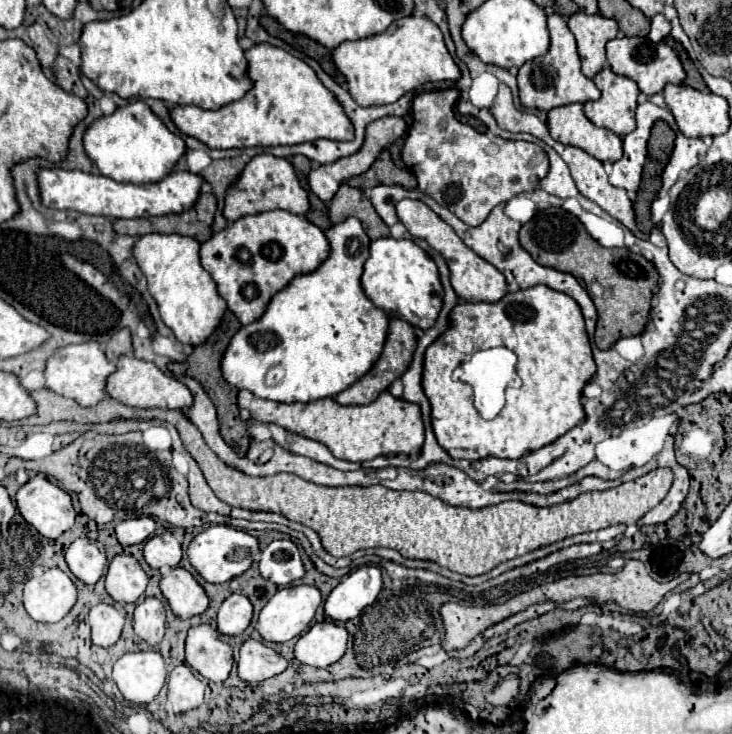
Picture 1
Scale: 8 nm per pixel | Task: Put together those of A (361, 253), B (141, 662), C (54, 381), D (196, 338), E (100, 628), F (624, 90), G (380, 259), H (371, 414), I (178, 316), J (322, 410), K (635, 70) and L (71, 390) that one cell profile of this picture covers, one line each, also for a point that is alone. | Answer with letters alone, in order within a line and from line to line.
A
B
C L
D I
E
F
G
H J
K

